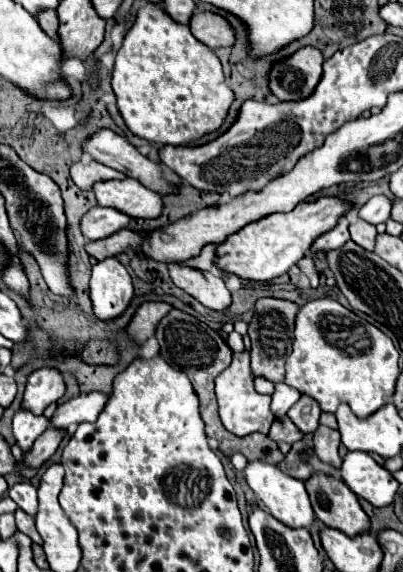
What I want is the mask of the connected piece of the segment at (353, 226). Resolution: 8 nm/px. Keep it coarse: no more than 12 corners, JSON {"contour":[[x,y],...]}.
{"contour":[[357,218],[349,224],[351,240],[373,250],[377,230]]}

